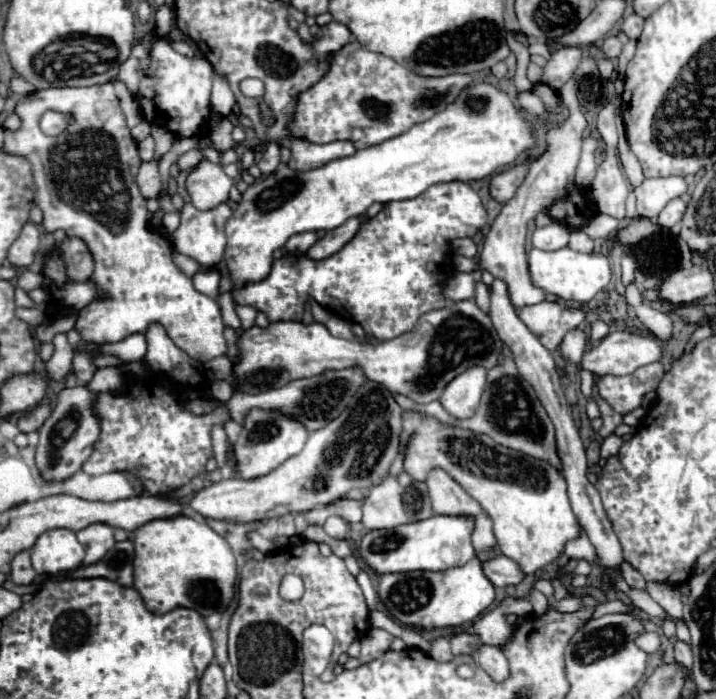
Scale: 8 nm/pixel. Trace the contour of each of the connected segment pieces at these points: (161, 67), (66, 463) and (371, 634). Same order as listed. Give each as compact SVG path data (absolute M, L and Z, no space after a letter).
M147 35L133 47L129 59L121 65L117 79L127 83L129 91L139 97L143 117L149 123L167 127L175 137L183 139L197 135L211 113L209 95L213 85L213 69L199 69L199 63L203 61L173 51L169 39Z
M85 385L63 389L59 393L59 401L55 411L51 411L51 417L43 423L39 429L39 445L35 451L35 463L37 469L47 483L63 483L71 479L83 465L83 461L91 455L91 447L99 439L99 419L91 411L93 391L89 391Z
M371 627L363 637L361 637L361 655L357 657L361 663L369 663L377 657L381 657L383 653L387 653L391 649L389 641L389 633L385 629L375 629Z

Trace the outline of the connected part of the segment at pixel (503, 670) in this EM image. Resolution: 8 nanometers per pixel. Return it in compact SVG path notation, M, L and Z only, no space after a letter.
M483 645L473 653L473 659L479 661L479 665L485 669L485 673L493 681L505 681L509 677L509 665L507 657L503 657L503 651L491 645Z

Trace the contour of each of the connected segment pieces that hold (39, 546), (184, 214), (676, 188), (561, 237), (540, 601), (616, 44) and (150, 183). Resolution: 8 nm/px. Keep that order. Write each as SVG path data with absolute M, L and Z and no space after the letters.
M51 529L31 547L31 563L39 575L77 569L81 567L83 557L85 549L77 541L75 531L69 529Z
M185 203L181 209L181 223L179 223L177 231L171 235L173 249L177 253L197 259L203 269L215 267L221 261L223 251L225 251L225 223L231 217L231 213L233 213L233 209L229 203L217 205L215 209L209 209L209 211L199 211L191 203Z
M661 177L661 179L645 179L637 189L637 213L641 217L657 217L661 209L677 197L687 193L689 185L683 177Z
M551 223L547 227L539 227L533 233L533 247L543 251L557 251L561 247L567 247L571 231L561 223Z
M533 589L533 591L531 591L529 601L531 601L531 605L533 605L533 613L535 613L535 615L543 615L543 613L547 613L547 611L549 611L547 597L545 597L543 593L539 593L537 589Z
M607 37L607 39L603 41L603 53L605 53L605 57L609 57L609 59L617 59L619 53L621 53L621 49L623 49L623 43L621 43L617 37Z
M157 161L143 163L139 169L139 175L137 175L137 181L139 181L141 195L145 199L157 197L161 193L161 177L159 177L159 169L157 169Z

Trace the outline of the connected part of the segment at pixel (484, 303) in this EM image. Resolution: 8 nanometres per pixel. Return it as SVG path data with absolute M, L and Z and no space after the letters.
M477 281L475 285L475 301L479 305L479 309L483 309L489 315L489 293L487 293L487 285Z

